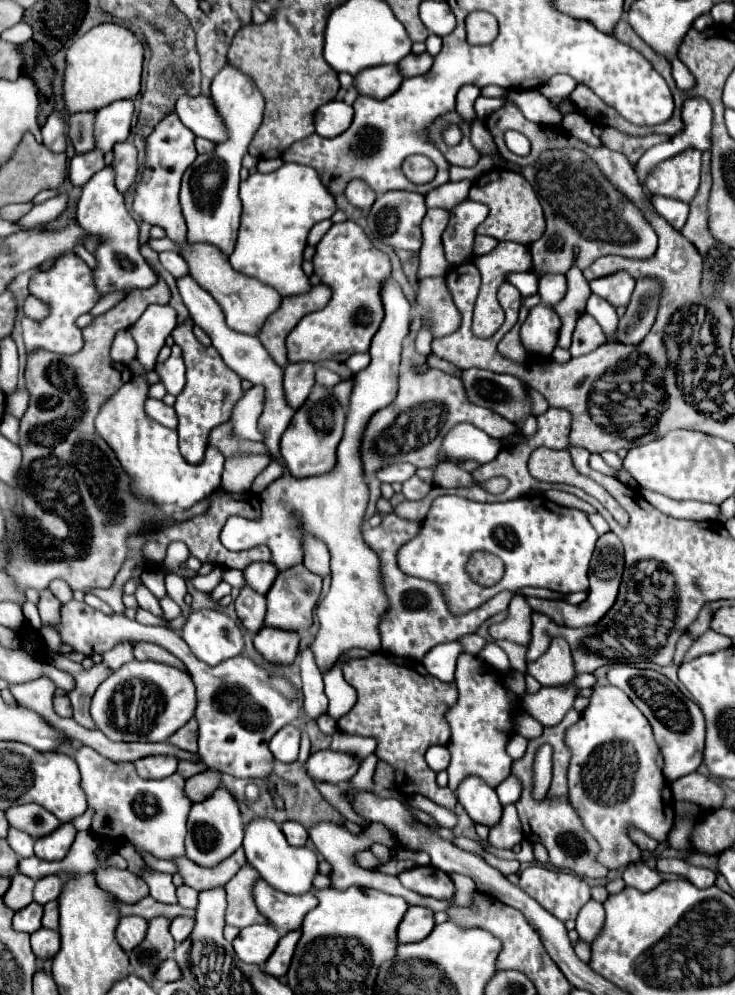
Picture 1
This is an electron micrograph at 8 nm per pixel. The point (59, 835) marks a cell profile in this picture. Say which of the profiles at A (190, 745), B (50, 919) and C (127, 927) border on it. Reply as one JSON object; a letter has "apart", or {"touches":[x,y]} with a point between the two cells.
{"A":"apart","B":"apart","C":"apart"}

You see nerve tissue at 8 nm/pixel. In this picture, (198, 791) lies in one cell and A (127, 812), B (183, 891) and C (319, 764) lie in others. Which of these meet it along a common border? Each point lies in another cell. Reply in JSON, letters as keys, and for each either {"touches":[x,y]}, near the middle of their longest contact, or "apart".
{"A":{"touches":[185,792]},"B":"apart","C":"apart"}

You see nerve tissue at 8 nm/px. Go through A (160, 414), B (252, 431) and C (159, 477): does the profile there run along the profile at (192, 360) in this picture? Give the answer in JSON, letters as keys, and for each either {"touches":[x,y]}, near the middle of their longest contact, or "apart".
{"A":{"touches":[176,416]},"B":{"touches":[234,405]},"C":{"touches":[182,454]}}

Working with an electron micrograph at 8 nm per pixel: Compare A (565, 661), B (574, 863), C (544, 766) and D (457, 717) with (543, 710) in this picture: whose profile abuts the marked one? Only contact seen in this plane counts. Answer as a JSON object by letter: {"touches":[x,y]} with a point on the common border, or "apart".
{"A":{"touches":[552,686]},"B":{"touches":[560,720]},"C":"apart","D":{"touches":[522,704]}}

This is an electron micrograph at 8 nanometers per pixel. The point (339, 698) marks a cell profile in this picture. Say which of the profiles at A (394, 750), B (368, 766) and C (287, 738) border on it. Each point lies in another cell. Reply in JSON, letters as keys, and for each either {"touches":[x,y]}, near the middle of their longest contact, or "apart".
{"A":{"touches":[349,683]},"B":"apart","C":"apart"}

